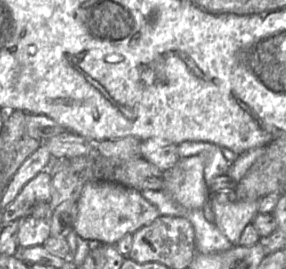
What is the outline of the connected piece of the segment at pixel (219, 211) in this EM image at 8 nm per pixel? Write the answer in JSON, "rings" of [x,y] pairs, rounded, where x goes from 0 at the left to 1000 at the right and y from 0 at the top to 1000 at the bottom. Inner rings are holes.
{"rings":[[[741,743],[748,833],[815,911],[836,911],[853,848],[902,792],[906,743],[766,755]]]}

